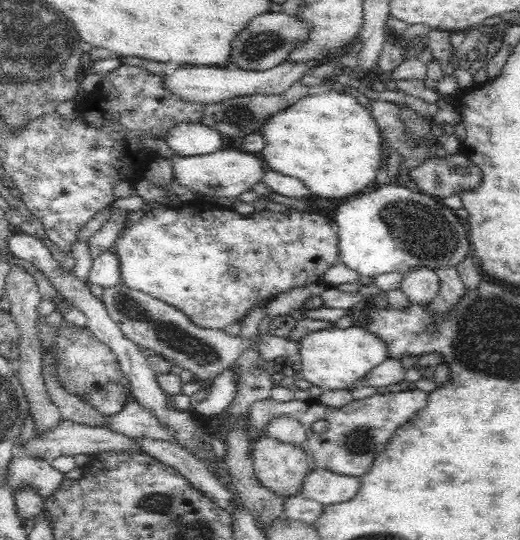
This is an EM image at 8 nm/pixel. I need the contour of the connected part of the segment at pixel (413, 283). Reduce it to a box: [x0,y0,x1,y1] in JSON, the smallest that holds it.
[400,266,439,304]

